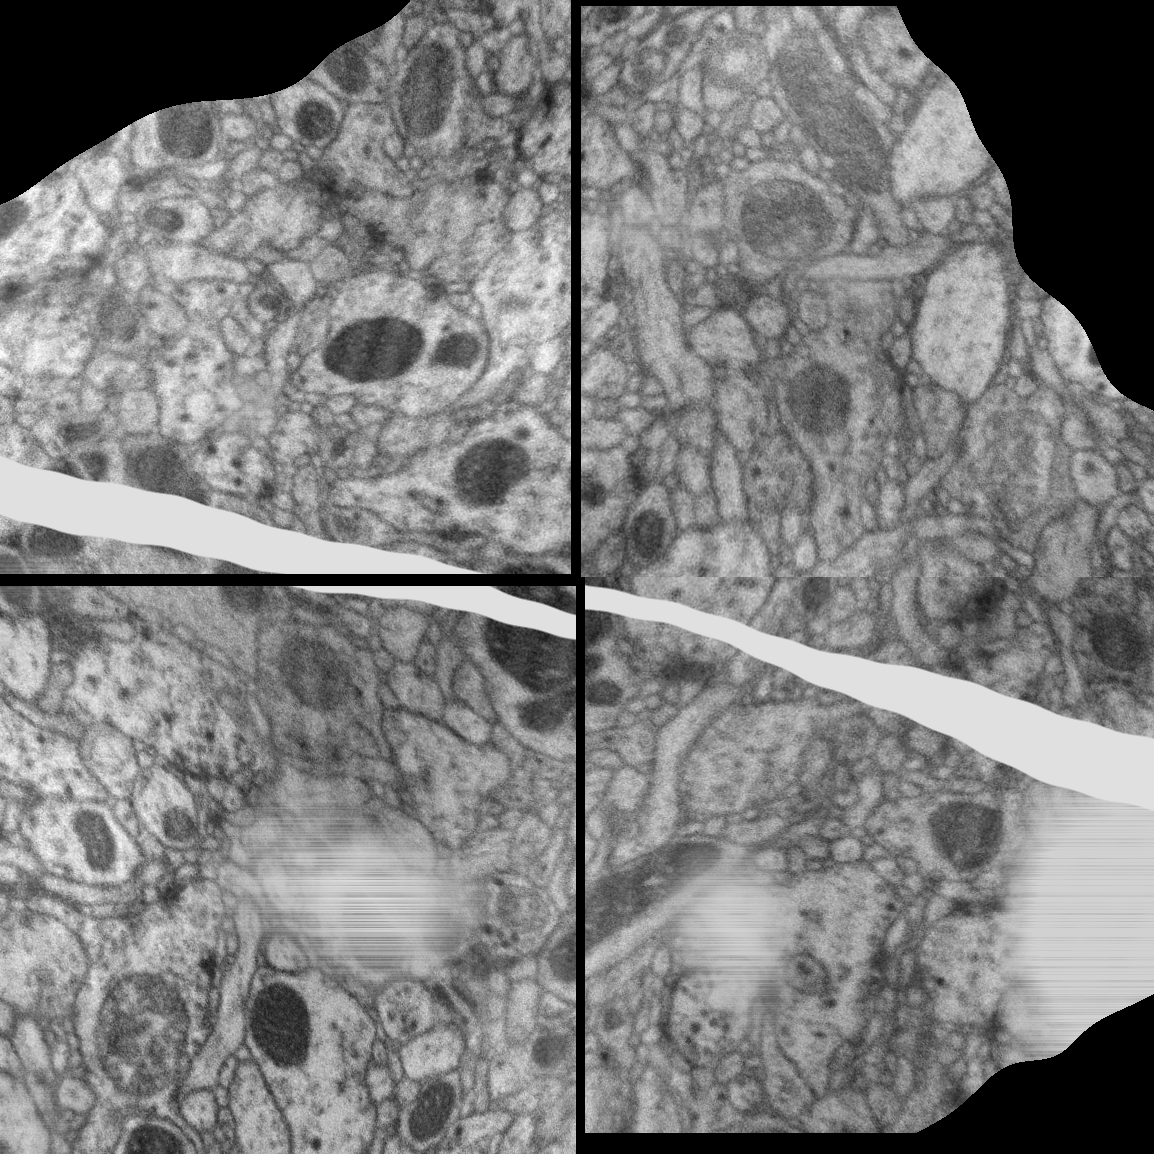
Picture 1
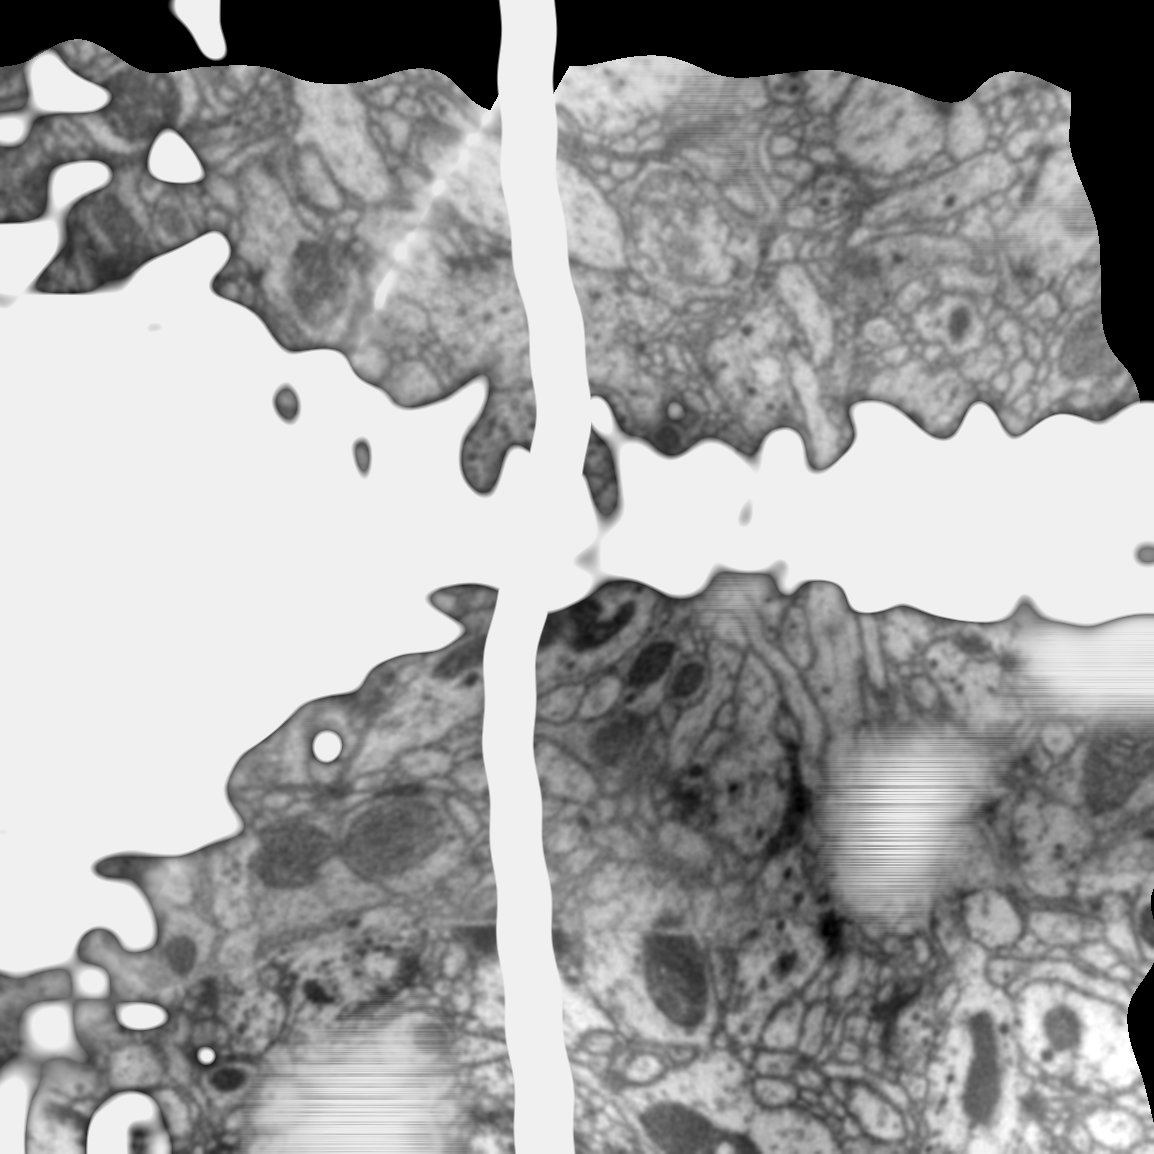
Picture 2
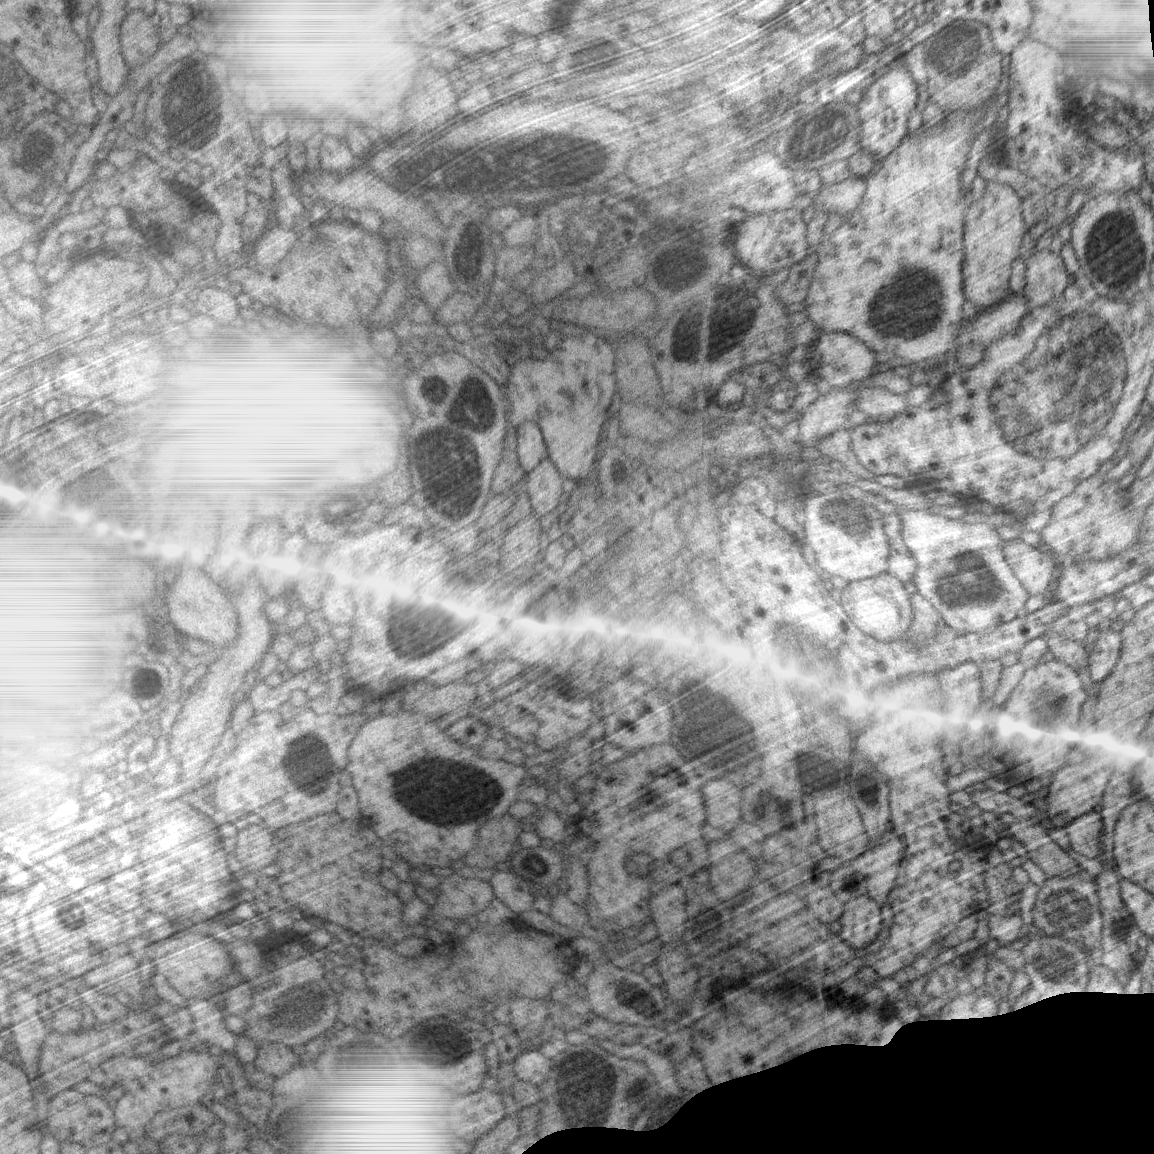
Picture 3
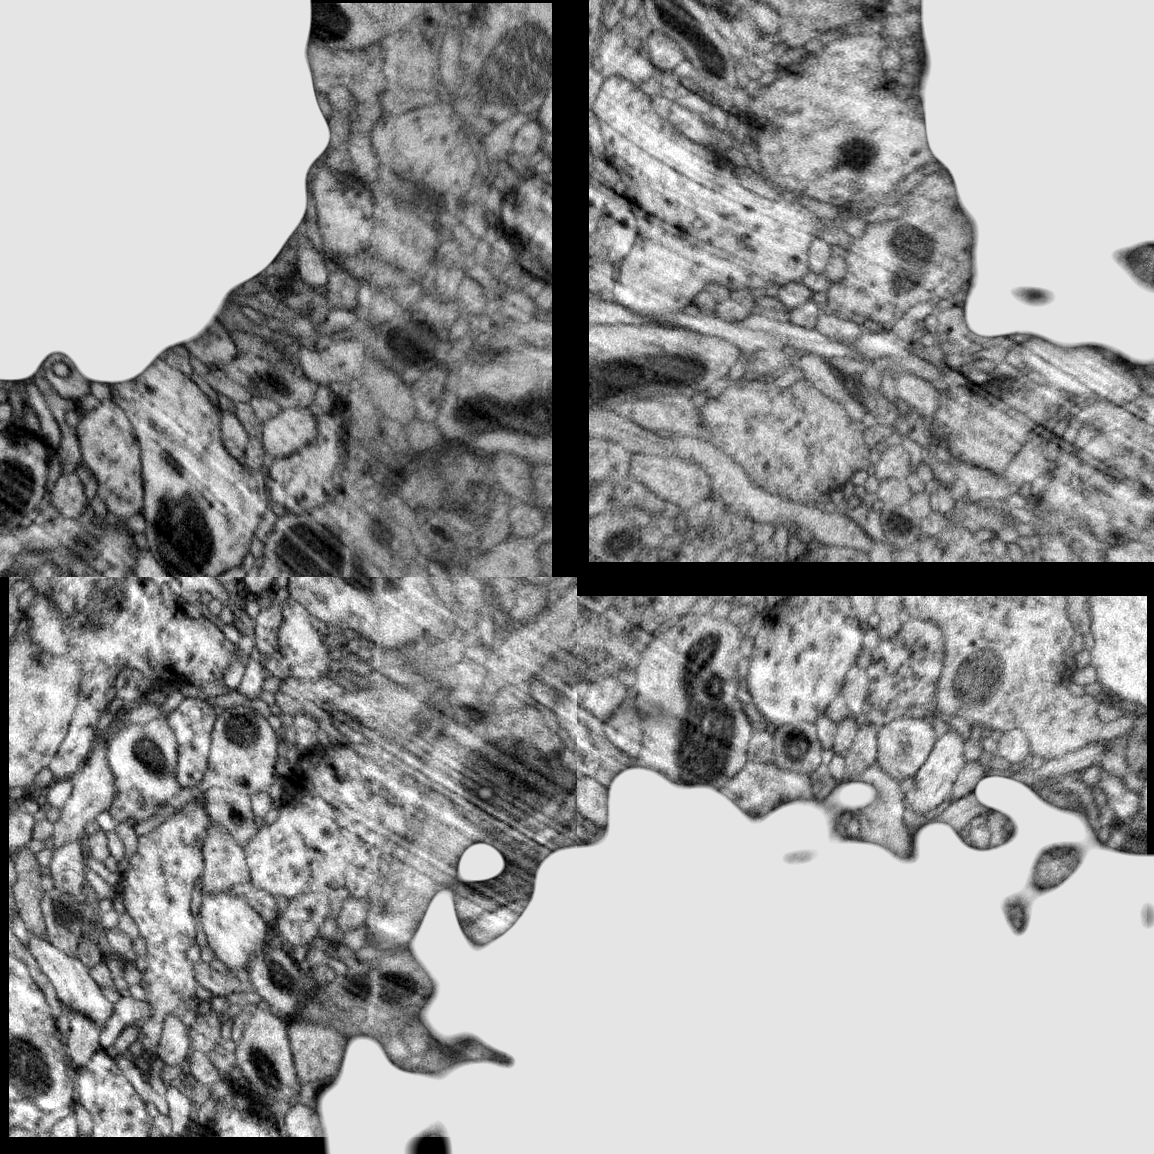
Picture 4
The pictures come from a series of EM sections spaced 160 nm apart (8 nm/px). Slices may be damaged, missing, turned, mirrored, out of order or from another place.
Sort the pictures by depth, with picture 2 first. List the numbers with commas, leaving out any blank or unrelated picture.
2, 4, 1, 3

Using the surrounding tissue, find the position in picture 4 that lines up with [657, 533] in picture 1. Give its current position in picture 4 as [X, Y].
[799, 742]

